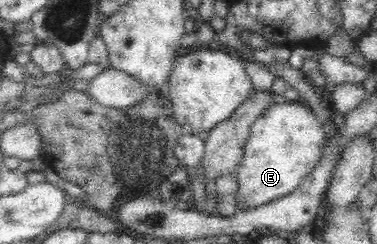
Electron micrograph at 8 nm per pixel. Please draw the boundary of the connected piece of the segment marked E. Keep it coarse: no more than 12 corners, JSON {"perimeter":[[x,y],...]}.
{"perimeter":[[303,101],[252,124],[238,166],[242,209],[287,196],[324,156]]}

